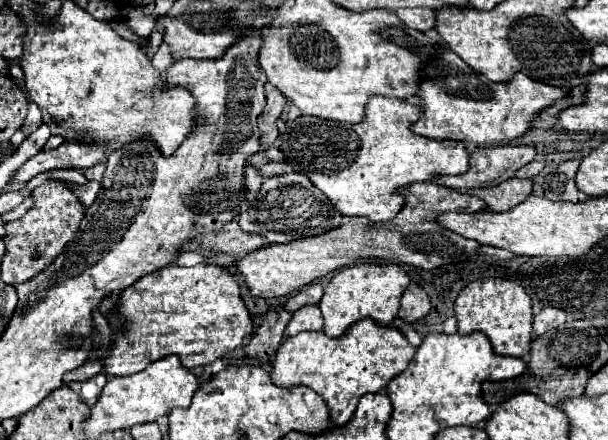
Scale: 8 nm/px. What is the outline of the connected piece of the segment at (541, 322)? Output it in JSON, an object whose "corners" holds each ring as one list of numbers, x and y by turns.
{"corners":[[544,307,538,315,534,315,534,323,532,323,534,325,534,335,540,337,540,335,544,335,550,329,560,327,564,321,566,321,566,313,562,309]]}

